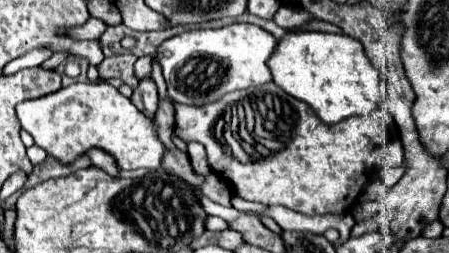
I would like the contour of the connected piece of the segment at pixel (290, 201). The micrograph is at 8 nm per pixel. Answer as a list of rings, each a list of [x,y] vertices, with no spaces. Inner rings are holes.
[[[265,83],[261,87],[235,91],[235,93],[225,95],[223,99],[219,99],[211,105],[203,105],[203,107],[189,107],[189,105],[177,103],[177,133],[179,133],[179,137],[183,141],[203,143],[207,149],[211,169],[217,171],[217,175],[221,175],[227,183],[233,183],[239,197],[243,197],[247,201],[261,201],[265,205],[283,205],[293,211],[305,213],[305,215],[345,213],[353,207],[355,189],[361,191],[361,187],[365,187],[365,183],[369,181],[371,169],[375,169],[383,157],[383,147],[379,147],[377,141],[373,139],[371,123],[365,129],[365,119],[369,119],[369,117],[351,117],[351,119],[345,119],[343,123],[337,123],[337,125],[325,125],[325,123],[321,123],[321,119],[315,115],[315,111],[307,103],[287,95],[275,83]],[[235,97],[259,97],[259,105],[263,101],[265,129],[271,131],[275,135],[275,139],[279,141],[277,151],[271,153],[267,159],[241,163],[231,155],[231,151],[227,151],[227,147],[223,147],[223,143],[219,143],[219,139],[215,139],[215,119],[219,119],[219,115],[223,115],[223,111],[227,111],[227,107],[235,105]]]

